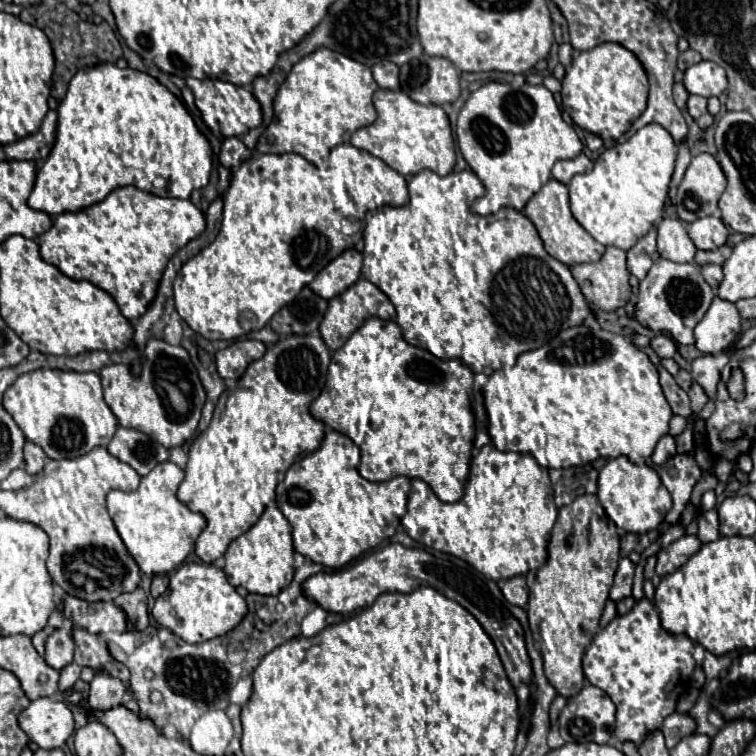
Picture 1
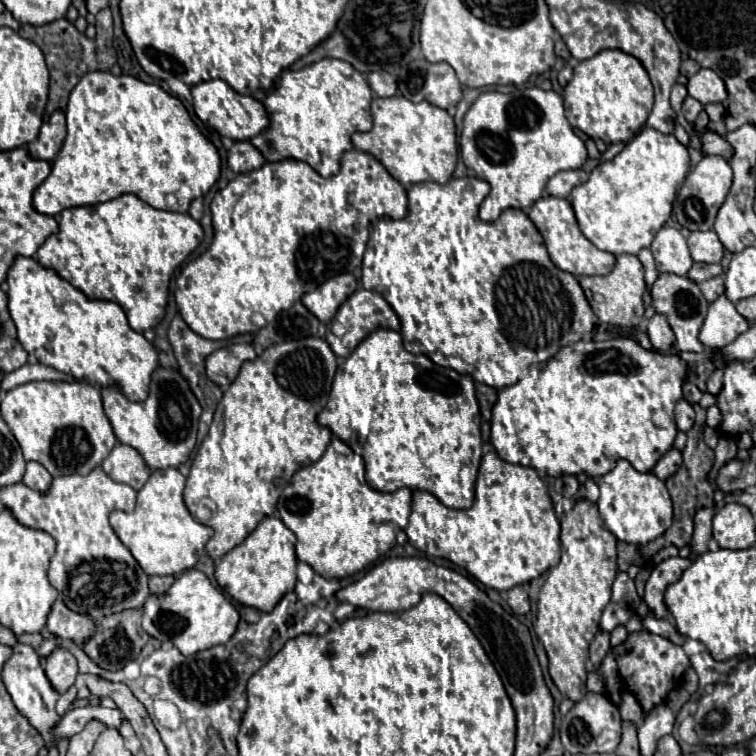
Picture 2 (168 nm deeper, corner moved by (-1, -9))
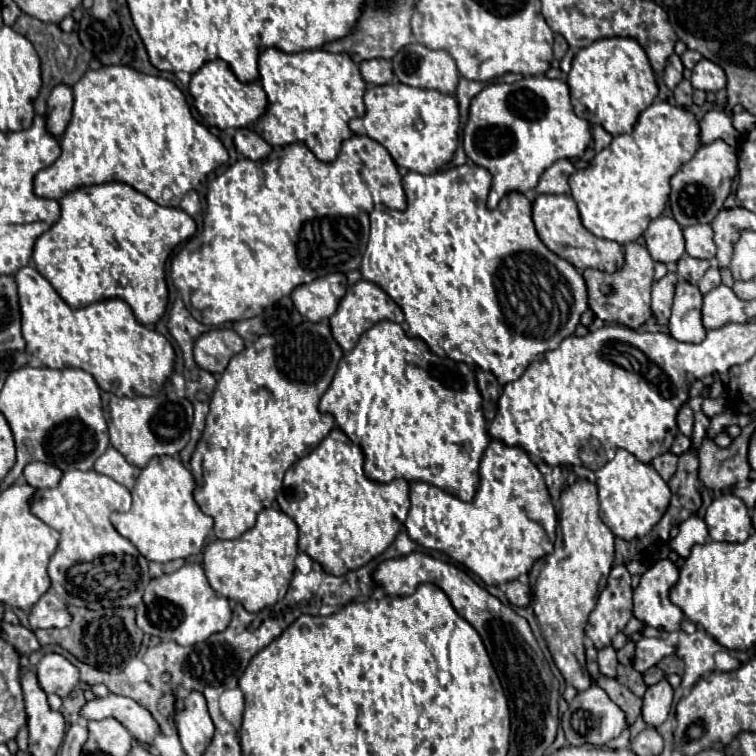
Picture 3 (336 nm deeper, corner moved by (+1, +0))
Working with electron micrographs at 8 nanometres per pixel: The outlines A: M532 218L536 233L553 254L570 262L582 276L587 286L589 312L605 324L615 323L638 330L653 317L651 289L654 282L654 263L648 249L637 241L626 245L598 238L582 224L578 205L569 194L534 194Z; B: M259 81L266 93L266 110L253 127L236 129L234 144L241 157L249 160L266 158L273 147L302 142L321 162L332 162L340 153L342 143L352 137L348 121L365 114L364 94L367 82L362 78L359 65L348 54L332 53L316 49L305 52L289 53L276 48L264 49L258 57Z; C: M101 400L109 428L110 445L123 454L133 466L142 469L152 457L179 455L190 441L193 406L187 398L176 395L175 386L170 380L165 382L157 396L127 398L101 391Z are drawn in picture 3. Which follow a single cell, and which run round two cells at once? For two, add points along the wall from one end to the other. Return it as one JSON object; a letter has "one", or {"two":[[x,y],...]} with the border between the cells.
{"A":{"two":[[623,245],[624,261],[619,269],[606,272],[587,267],[582,272]]},"B":{"two":[[253,127],[259,135],[273,146]]},"C":"one"}

